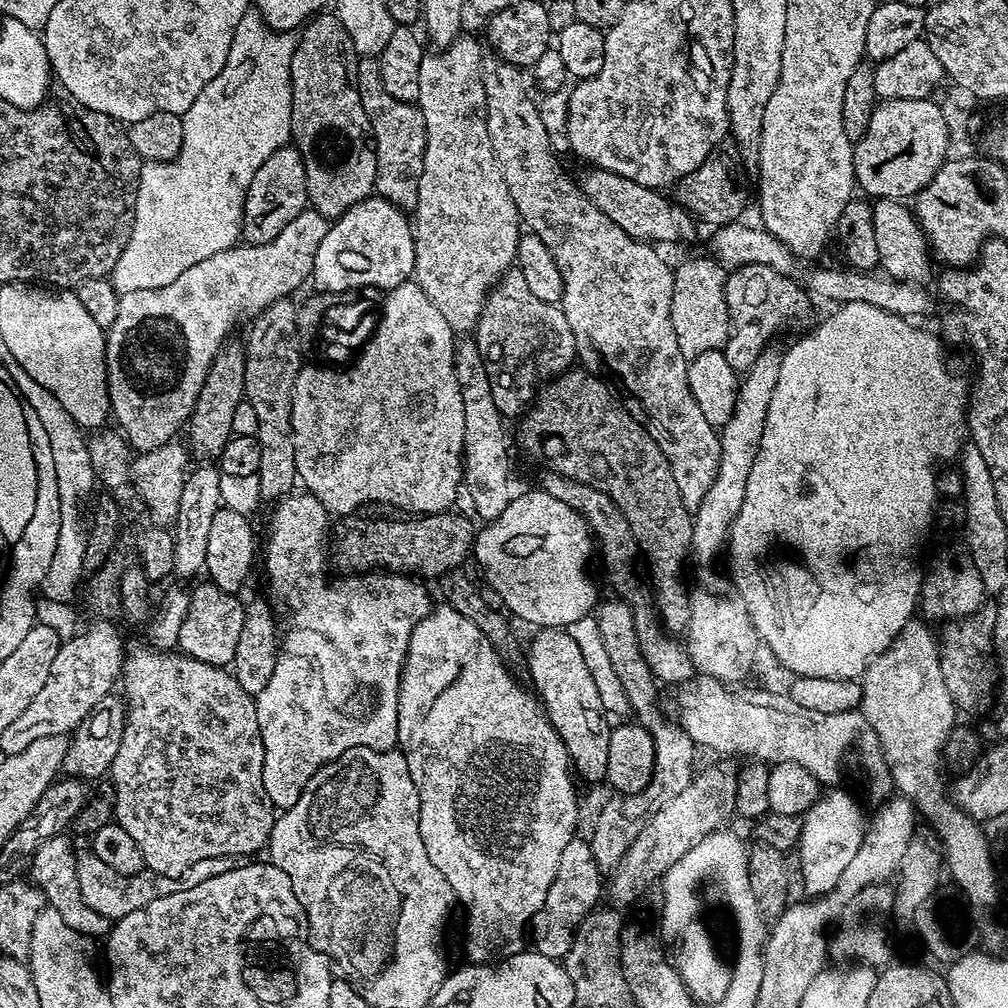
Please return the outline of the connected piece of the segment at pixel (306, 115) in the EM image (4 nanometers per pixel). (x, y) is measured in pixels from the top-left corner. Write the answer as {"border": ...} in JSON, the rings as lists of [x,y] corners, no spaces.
{"border":[[[334,14],[324,15],[317,15],[296,40],[291,139],[304,159],[311,207],[323,216],[339,218],[376,192],[378,158],[370,118],[366,118],[366,106],[362,106],[356,88],[362,57],[354,50],[340,19]]]}

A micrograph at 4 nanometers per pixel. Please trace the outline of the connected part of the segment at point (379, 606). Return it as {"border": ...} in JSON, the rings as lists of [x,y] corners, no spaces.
{"border":[[[348,574],[345,580],[332,584],[329,588],[316,588],[313,592],[300,592],[296,596],[296,604],[302,611],[296,616],[296,628],[288,632],[288,637],[283,637],[282,651],[276,662],[276,672],[270,678],[263,692],[255,697],[256,713],[258,714],[258,726],[264,743],[264,769],[262,778],[266,786],[266,794],[270,798],[272,807],[277,810],[287,810],[298,802],[298,798],[304,793],[304,788],[310,782],[310,778],[316,775],[321,768],[331,765],[340,759],[350,748],[378,748],[392,750],[397,747],[398,741],[398,708],[400,706],[400,678],[404,675],[404,659],[408,656],[408,643],[412,637],[412,631],[416,629],[416,623],[424,620],[434,607],[434,601],[428,597],[425,585],[419,579],[407,574],[380,574],[377,580],[363,580],[363,575]]]}

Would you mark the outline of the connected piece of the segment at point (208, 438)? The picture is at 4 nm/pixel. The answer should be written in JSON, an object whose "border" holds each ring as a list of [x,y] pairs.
{"border":[[[229,343],[227,347],[217,356],[212,364],[212,369],[208,372],[208,378],[201,388],[201,392],[188,421],[188,431],[190,430],[191,449],[200,456],[219,457],[228,441],[232,438],[232,426],[234,412],[237,407],[244,402],[246,393],[245,359],[246,352],[243,347]]]}

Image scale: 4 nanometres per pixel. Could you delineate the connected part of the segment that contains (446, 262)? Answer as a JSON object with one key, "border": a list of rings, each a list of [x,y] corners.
{"border":[[[464,34],[453,41],[447,50],[434,52],[433,56],[432,53],[425,54],[422,58],[418,101],[428,135],[418,201],[418,213],[420,212],[425,232],[422,244],[423,247],[424,244],[428,247],[428,252],[421,251],[417,255],[414,280],[439,306],[452,329],[475,329],[486,311],[490,293],[501,283],[505,273],[517,263],[516,247],[522,235],[522,221],[510,198],[504,171],[500,168],[490,138],[490,101],[485,88],[486,72],[484,68],[480,69],[479,42]]]}

